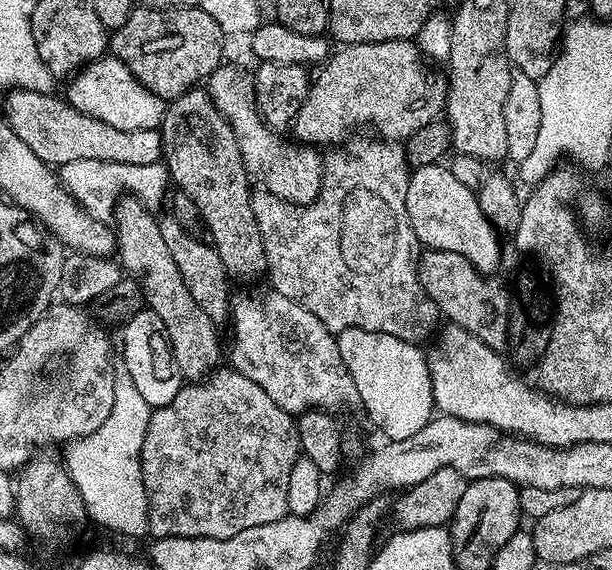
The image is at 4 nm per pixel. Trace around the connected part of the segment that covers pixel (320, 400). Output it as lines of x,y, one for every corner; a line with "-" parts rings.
273,292
235,293
228,330
234,333
234,343
228,346
229,365
260,384
284,412
295,416
316,409
339,412
345,406
355,405
356,384
352,384
352,376
340,356
335,331
320,324
296,300

